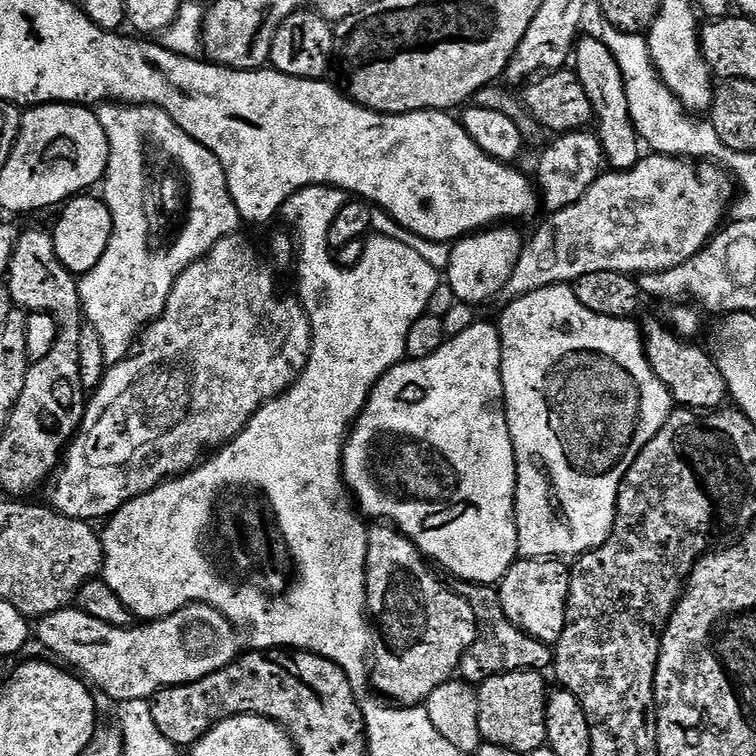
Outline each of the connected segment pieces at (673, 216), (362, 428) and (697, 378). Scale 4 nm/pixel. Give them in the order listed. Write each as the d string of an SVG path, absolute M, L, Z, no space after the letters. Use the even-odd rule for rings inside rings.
M648 154L625 172L605 171L578 202L551 213L532 240L530 236L499 299L504 302L517 300L534 290L549 288L551 284L571 285L582 278L582 274L598 274L598 270L643 274L684 264L716 235L733 203L733 177L715 162L693 163L679 156Z
M495 323L471 324L462 334L445 339L444 345L430 358L421 360L405 359L395 364L387 374L380 379L368 395L366 406L360 411L356 423L352 425L344 441L344 462L342 471L344 482L348 485L349 493L354 497L359 511L373 521L387 522L410 542L416 544L420 555L429 561L437 560L448 572L453 572L460 580L469 580L472 584L499 585L510 566L516 563L520 556L518 546L518 530L516 529L516 455L510 438L508 416L504 412L504 387L502 386L502 346L500 345L500 330Z
M663 319L648 320L642 324L644 352L648 356L654 374L666 386L673 401L681 408L695 408L698 412L715 412L725 407L729 399L726 379L713 357L696 342L689 342L685 337L676 335Z

